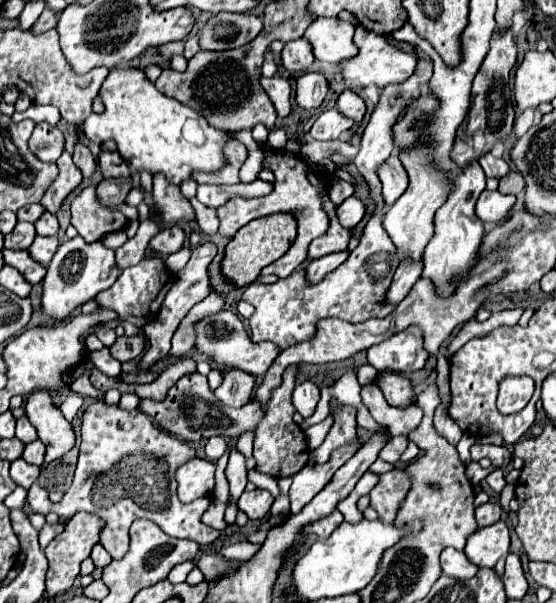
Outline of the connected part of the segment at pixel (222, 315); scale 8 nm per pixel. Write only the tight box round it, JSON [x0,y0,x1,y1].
[196,310,282,376]

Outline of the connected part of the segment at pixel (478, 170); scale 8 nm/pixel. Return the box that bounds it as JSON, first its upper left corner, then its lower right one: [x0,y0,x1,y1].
[422,160,486,296]

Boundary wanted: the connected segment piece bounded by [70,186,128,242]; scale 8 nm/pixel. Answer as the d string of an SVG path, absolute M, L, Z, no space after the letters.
M96 186L84 188L72 202L72 226L86 242L98 242L106 234L124 230L128 218L102 204L96 196Z

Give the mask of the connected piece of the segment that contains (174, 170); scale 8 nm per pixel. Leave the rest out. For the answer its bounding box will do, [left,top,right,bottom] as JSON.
[82,70,230,184]

